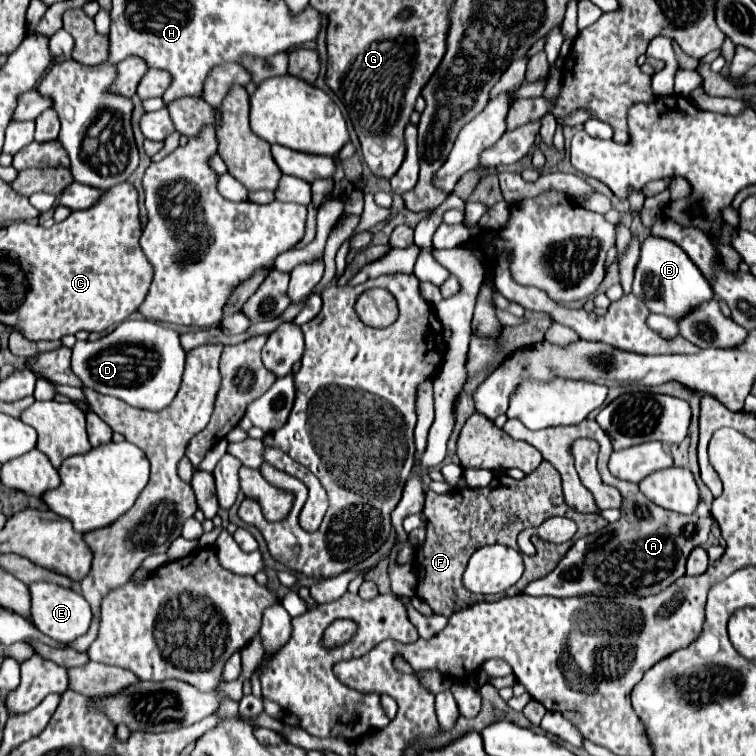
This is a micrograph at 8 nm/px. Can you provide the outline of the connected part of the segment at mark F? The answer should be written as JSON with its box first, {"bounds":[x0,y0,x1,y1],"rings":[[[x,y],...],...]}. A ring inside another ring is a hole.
{"bounds":[414,462,606,616],"rings":[[[542,462],[532,474],[524,476],[522,480],[514,480],[506,474],[498,474],[484,488],[474,488],[474,490],[458,488],[458,490],[450,490],[448,494],[436,494],[428,490],[422,514],[426,516],[426,542],[414,554],[414,560],[416,560],[414,566],[418,574],[416,596],[424,600],[436,614],[444,614],[444,616],[452,616],[456,610],[464,608],[464,600],[468,604],[474,604],[482,598],[500,600],[504,596],[520,594],[526,588],[526,584],[550,574],[578,538],[598,532],[606,526],[606,520],[600,514],[580,514],[564,502],[560,474],[548,462]],[[552,516],[566,516],[574,520],[578,524],[576,536],[564,544],[550,544],[550,542],[540,540],[538,536],[532,536],[532,544],[536,546],[536,556],[524,556],[526,570],[520,582],[516,582],[512,588],[508,588],[502,594],[478,596],[464,590],[462,575],[472,552],[476,552],[480,546],[486,546],[486,544],[504,544],[518,550],[518,544],[516,544],[518,532],[528,526],[538,528],[544,520]]]}

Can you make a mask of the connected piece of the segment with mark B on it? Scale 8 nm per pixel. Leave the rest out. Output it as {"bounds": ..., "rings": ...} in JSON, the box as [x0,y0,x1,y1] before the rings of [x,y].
{"bounds":[634,234,714,320],"rings":[[[652,234],[642,242],[640,248],[640,260],[634,270],[634,296],[640,298],[650,312],[666,314],[674,320],[680,320],[682,314],[714,298],[710,284],[702,274],[698,274],[698,268],[692,264],[686,252],[672,240],[664,240]]]}

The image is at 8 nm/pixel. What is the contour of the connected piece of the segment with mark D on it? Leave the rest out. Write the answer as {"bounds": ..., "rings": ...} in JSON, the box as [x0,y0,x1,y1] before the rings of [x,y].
{"bounds":[72,320,186,410],"rings":[[[124,320],[108,336],[94,342],[90,340],[76,342],[76,346],[72,348],[72,372],[82,380],[84,388],[92,388],[100,394],[120,398],[126,404],[142,410],[162,410],[174,400],[180,388],[184,360],[186,360],[186,352],[180,346],[180,334],[168,326],[162,326],[150,320]]]}

